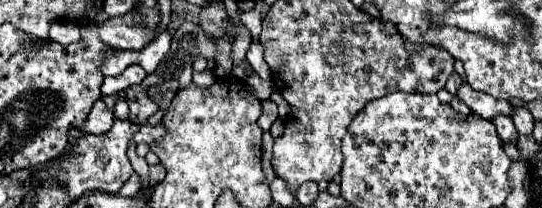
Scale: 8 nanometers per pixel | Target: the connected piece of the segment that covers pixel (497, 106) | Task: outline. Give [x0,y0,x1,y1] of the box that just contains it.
[457,83,511,119]

